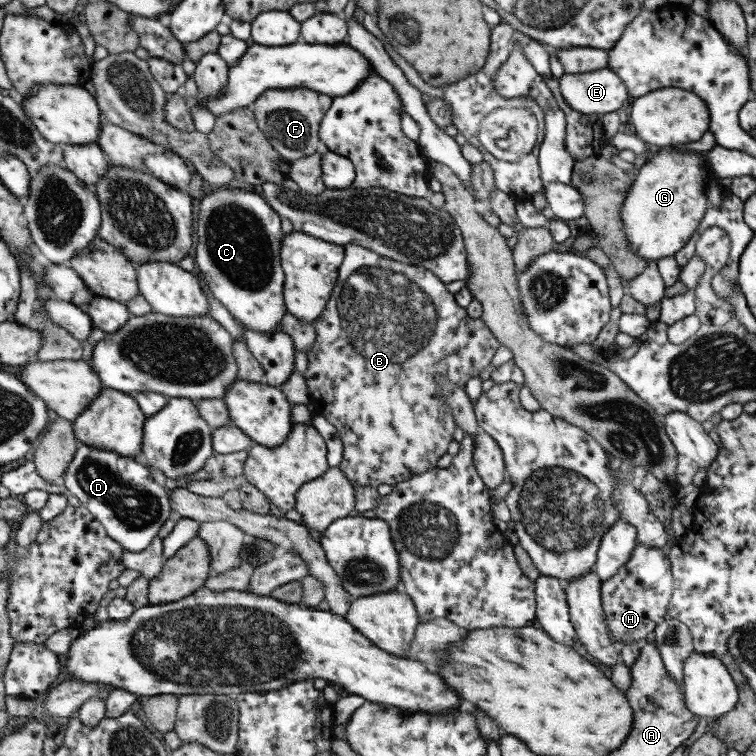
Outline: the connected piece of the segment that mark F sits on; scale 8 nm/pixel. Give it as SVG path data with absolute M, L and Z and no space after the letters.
M267 88L261 93L252 103L251 112L257 128L279 156L292 162L321 149L317 128L331 105L332 99L329 96L301 88L285 88L285 90Z

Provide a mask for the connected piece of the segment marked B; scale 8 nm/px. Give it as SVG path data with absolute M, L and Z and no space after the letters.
M345 244L343 248L343 260L338 268L336 282L325 303L322 314L312 323L315 329L315 342L305 353L307 366L305 368L305 386L309 393L309 404L311 404L311 416L320 414L324 416L337 431L342 442L342 460L335 467L341 472L352 487L370 486L375 489L379 484L393 486L397 482L406 481L409 477L425 472L435 467L435 462L442 454L447 452L447 446L451 442L455 423L451 408L445 403L443 395L439 395L441 389L435 381L435 376L443 376L450 380L455 386L465 386L465 382L473 376L479 376L479 372L490 364L497 347L500 345L491 334L489 328L480 319L471 319L466 316L466 311L455 302L453 293L445 289L445 283L441 282L430 270L422 266L408 265L397 262L390 258L379 256L377 253L363 248L357 244Z

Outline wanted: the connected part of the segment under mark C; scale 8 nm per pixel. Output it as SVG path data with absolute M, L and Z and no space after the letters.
M235 185L208 189L197 216L195 266L215 300L240 325L271 334L286 314L282 297L283 271L280 246L283 234L279 216L255 188Z

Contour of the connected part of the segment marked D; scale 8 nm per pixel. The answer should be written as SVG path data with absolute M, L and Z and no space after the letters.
M77 441L75 454L61 476L62 484L101 524L106 536L123 551L141 552L147 548L170 514L168 492L149 475L138 459L119 456L111 450L93 448Z

